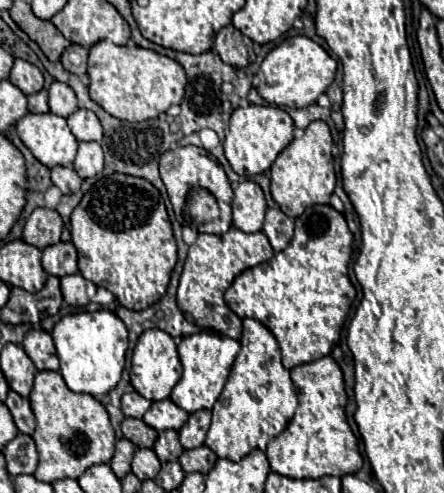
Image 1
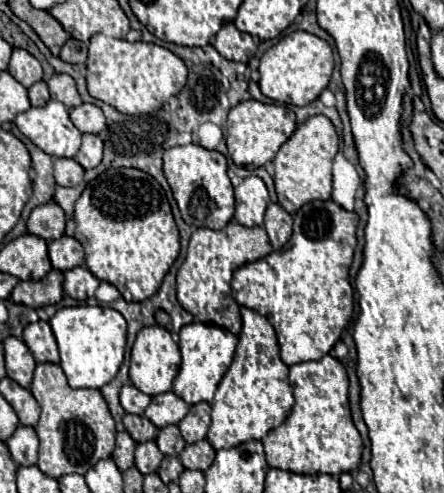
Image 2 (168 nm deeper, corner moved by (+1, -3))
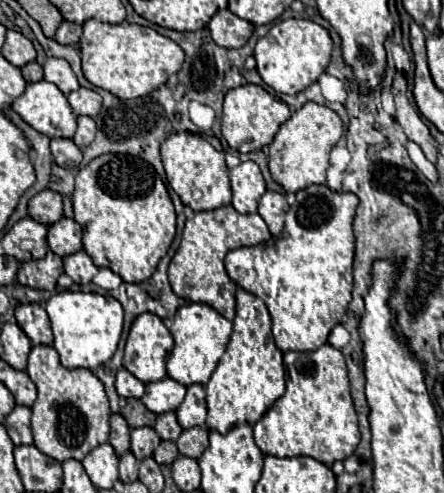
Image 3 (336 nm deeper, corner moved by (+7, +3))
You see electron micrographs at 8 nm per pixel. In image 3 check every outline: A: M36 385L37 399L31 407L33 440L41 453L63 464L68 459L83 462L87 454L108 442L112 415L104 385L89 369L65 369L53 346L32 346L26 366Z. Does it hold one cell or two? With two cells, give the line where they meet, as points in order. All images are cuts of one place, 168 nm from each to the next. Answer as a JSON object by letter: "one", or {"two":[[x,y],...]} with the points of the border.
{"A":"one"}

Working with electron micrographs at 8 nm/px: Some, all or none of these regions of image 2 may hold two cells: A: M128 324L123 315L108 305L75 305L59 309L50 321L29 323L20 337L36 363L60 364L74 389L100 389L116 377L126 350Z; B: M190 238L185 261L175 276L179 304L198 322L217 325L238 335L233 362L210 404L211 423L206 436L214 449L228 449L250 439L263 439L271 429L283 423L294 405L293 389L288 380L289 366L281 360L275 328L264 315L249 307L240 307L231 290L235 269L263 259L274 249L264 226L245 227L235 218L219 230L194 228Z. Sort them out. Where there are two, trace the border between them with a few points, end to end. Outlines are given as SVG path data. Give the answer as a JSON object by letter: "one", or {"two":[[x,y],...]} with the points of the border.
{"A":{"two":[[49,322],[57,343],[60,363]]},"B":{"two":[[240,307],[241,327],[238,335]]}}

